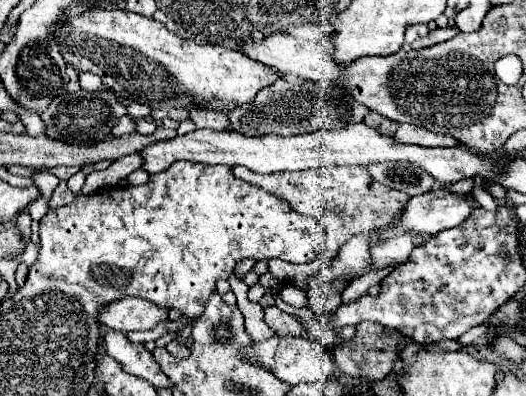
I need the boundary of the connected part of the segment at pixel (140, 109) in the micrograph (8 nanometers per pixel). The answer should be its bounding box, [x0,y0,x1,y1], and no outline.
[127,101,151,118]

